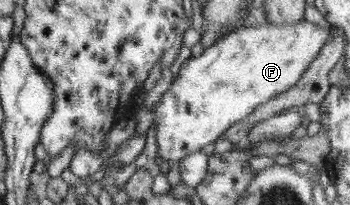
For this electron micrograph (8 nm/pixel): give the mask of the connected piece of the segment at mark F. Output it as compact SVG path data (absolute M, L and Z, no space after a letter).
M305 19L290 25L267 22L252 27L242 24L204 48L204 52L198 57L188 58L181 65L178 76L171 81L170 89L162 94L158 107L154 109L157 156L163 167L179 164L188 154L209 150L228 128L248 117L258 105L296 85L302 74L307 74L307 67L333 34L331 27L332 24L318 26Z

